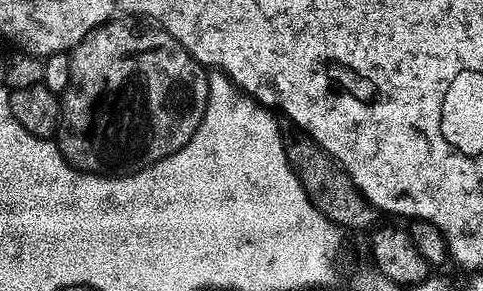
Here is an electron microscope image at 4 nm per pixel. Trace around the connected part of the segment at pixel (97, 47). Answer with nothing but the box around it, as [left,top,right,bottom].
[57,19,209,173]

